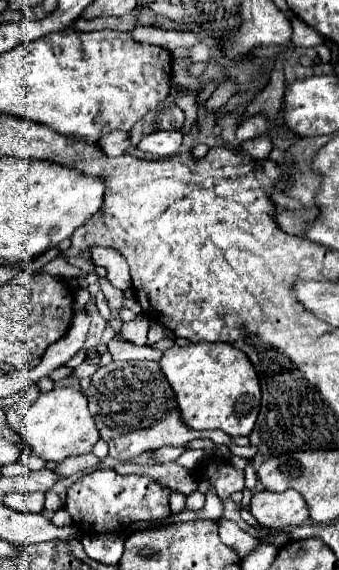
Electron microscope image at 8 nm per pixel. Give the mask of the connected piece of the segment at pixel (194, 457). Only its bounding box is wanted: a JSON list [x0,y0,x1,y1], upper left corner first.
[176,449,204,469]

